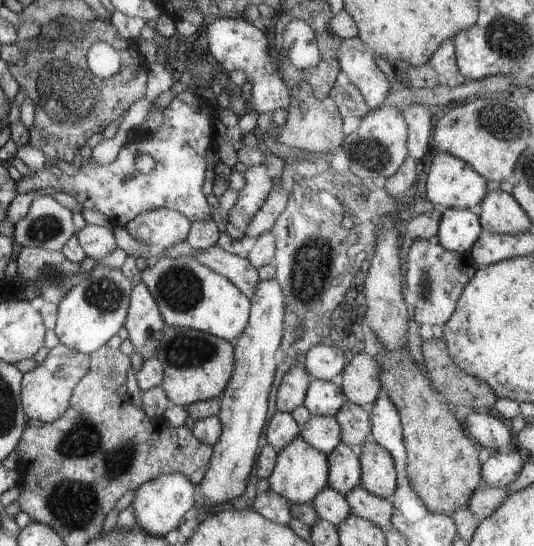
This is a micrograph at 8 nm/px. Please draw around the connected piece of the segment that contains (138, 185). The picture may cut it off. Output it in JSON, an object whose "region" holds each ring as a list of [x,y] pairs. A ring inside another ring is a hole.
{"region":[[[187,90],[178,93],[172,102],[162,109],[164,122],[162,126],[152,135],[137,131],[134,140],[126,143],[118,153],[116,159],[107,165],[98,165],[92,163],[91,158],[86,158],[82,162],[74,176],[68,176],[58,167],[45,166],[42,170],[34,172],[32,175],[21,178],[17,182],[17,192],[20,195],[26,195],[32,190],[48,188],[52,186],[59,188],[63,192],[70,193],[82,204],[83,209],[98,210],[108,216],[114,226],[123,227],[140,213],[148,212],[154,209],[167,208],[182,213],[191,223],[208,222],[213,220],[214,215],[210,214],[210,205],[206,201],[206,195],[202,191],[204,176],[206,176],[206,150],[210,148],[210,142],[214,141],[212,130],[210,128],[210,119],[213,119],[213,112],[209,109],[212,104],[205,102],[204,98],[195,95],[194,90]],[[139,154],[150,154],[155,160],[154,168],[147,174],[136,170],[134,159]]]}

